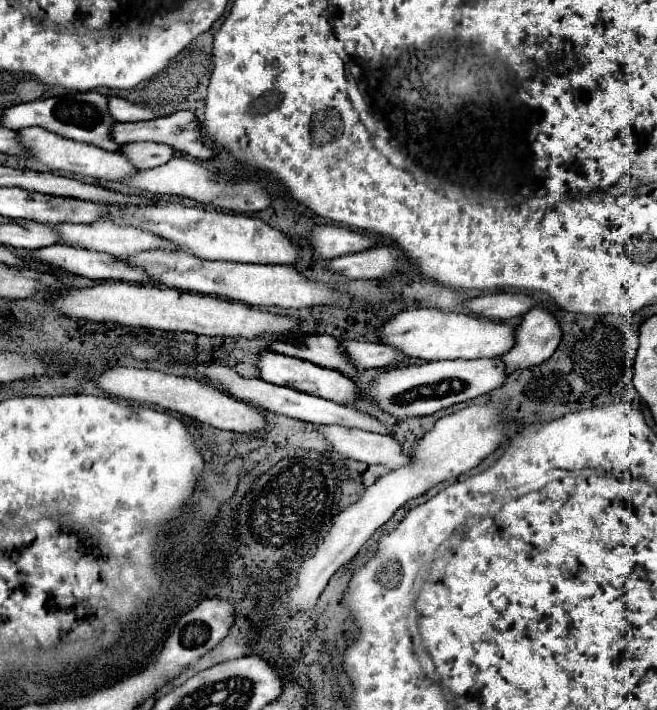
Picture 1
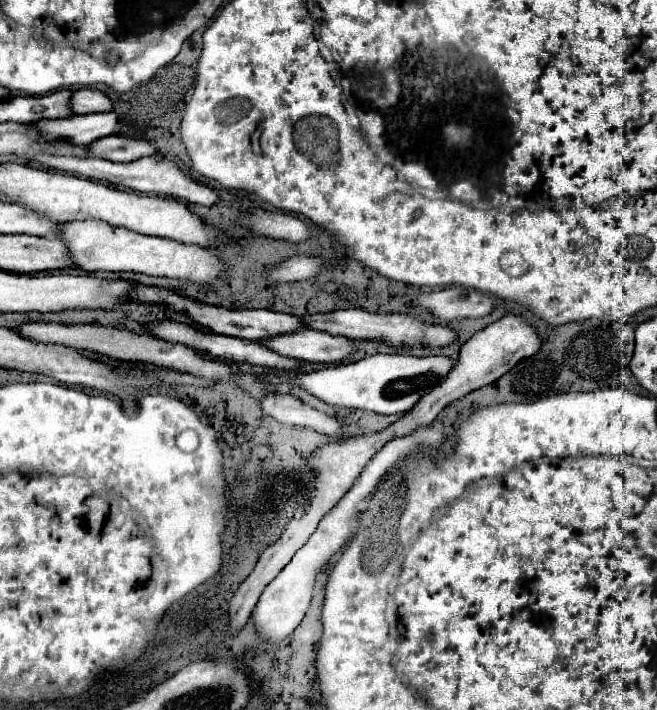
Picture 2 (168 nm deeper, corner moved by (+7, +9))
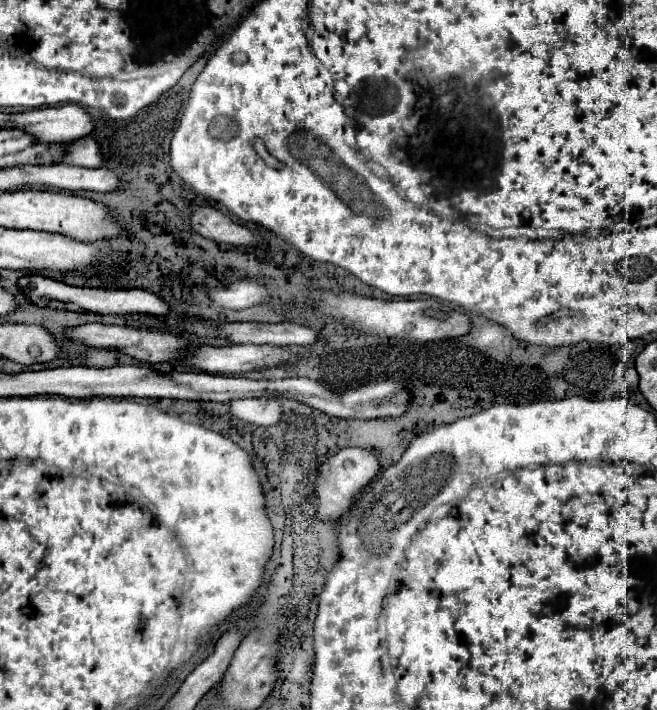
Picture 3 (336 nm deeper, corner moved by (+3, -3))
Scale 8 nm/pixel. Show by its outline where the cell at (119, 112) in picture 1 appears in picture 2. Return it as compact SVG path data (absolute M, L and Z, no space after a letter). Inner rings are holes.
M92 88L74 90L70 98L72 114L94 114L94 112L110 112L112 102L106 94Z

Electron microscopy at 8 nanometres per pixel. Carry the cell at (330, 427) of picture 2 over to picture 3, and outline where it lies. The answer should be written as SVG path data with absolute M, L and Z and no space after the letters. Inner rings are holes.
M244 398L230 402L232 414L256 426L274 426L282 420L282 404L276 398Z

